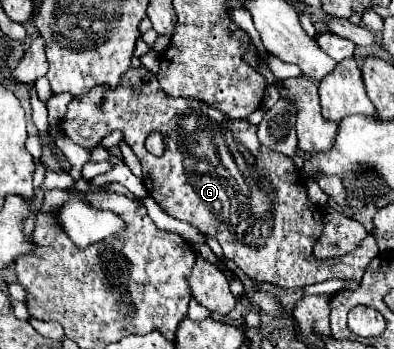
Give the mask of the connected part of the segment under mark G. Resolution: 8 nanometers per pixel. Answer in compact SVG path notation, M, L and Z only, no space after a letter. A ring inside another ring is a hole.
M146 67L130 69L130 71L122 77L122 85L120 85L116 91L106 91L104 87L94 87L90 93L86 93L86 95L82 95L82 97L78 97L78 99L74 97L74 99L68 103L68 113L64 115L64 119L62 119L62 123L60 123L60 129L62 129L74 143L78 143L80 147L86 147L86 149L96 147L96 145L98 145L110 131L114 131L114 129L124 131L124 141L132 147L132 151L136 153L136 157L138 157L140 163L142 163L142 173L144 173L144 179L142 179L142 181L144 181L144 187L146 187L148 193L158 201L158 205L160 205L168 215L172 215L172 217L176 217L176 219L180 219L180 221L188 221L190 225L198 227L204 235L216 237L218 243L220 243L222 249L224 249L224 257L230 259L242 273L246 273L246 275L248 275L252 281L256 281L256 283L272 283L272 285L278 285L278 287L306 287L306 285L314 285L314 283L320 283L320 281L326 281L326 279L358 279L358 281L360 281L362 275L364 275L364 271L366 271L366 267L368 267L368 263L378 255L378 245L374 245L372 235L368 235L368 237L364 239L362 247L358 247L358 249L352 251L352 253L342 255L340 259L316 259L314 253L312 253L312 247L314 247L314 243L318 241L318 235L322 235L322 227L324 227L324 223L322 223L322 213L320 213L318 207L308 199L308 195L306 195L306 183L298 177L296 167L294 167L294 161L292 161L290 157L278 153L278 151L270 151L268 147L264 147L264 145L258 141L256 125L250 125L246 119L242 119L242 121L240 121L240 119L230 119L230 117L224 115L222 111L212 109L212 107L208 107L208 105L204 105L204 103L200 103L200 101L196 101L196 99L172 99L172 97L168 97L168 95L160 89L156 75L150 73ZM156 129L164 133L164 141L166 141L166 151L164 151L162 157L150 155L150 153L146 151L146 147L144 147L144 139L146 139L152 131L156 131ZM226 133L230 133L230 135L234 137L234 141L236 141L236 147L238 147L238 163L236 163L236 157L234 157L232 149L226 145Z

